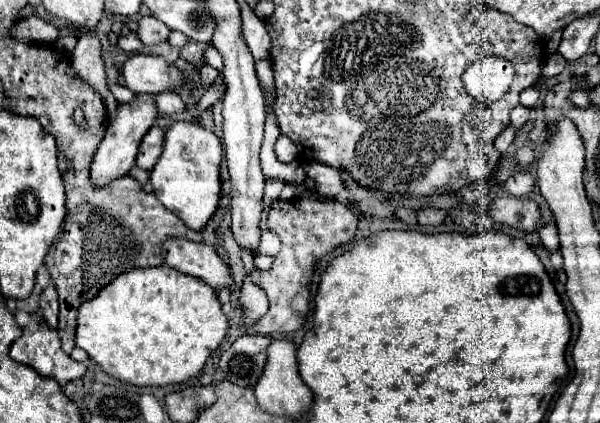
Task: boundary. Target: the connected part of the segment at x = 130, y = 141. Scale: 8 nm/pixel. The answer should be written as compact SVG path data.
M139 94L133 102L119 104L115 116L107 124L107 134L101 140L101 144L93 156L91 168L89 168L89 180L95 188L109 186L113 180L129 174L129 170L133 168L133 160L137 156L137 144L141 142L141 136L145 136L145 132L151 128L155 118L157 118L157 108L155 108L153 96L149 96L149 94Z

